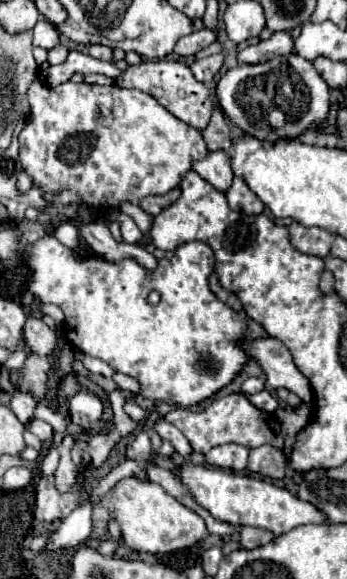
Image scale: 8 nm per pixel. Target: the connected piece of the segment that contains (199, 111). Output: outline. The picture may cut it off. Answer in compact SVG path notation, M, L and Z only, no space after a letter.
M157 60L157 62L143 62L139 66L127 66L127 70L123 70L121 76L117 76L113 80L113 84L117 88L137 88L137 90L143 90L145 94L151 94L173 116L177 116L185 124L197 128L199 132L205 130L207 124L209 124L209 118L211 118L211 112L213 112L211 92L205 84L195 80L193 72L183 62Z

